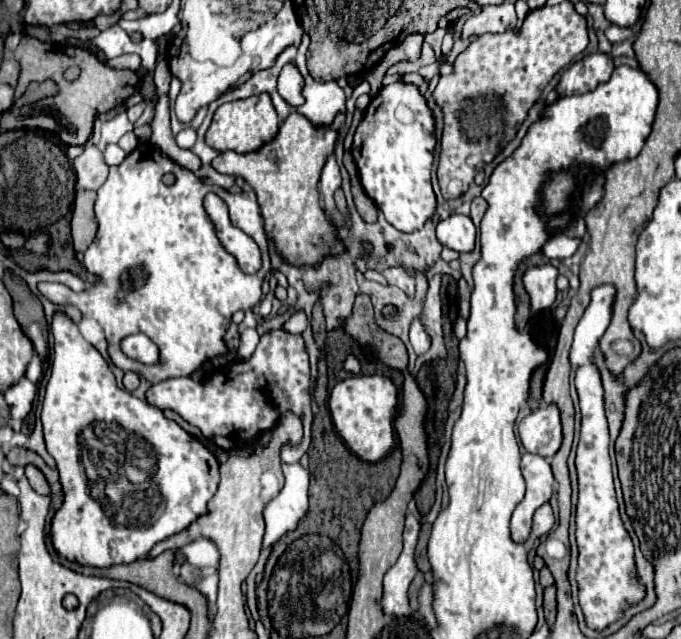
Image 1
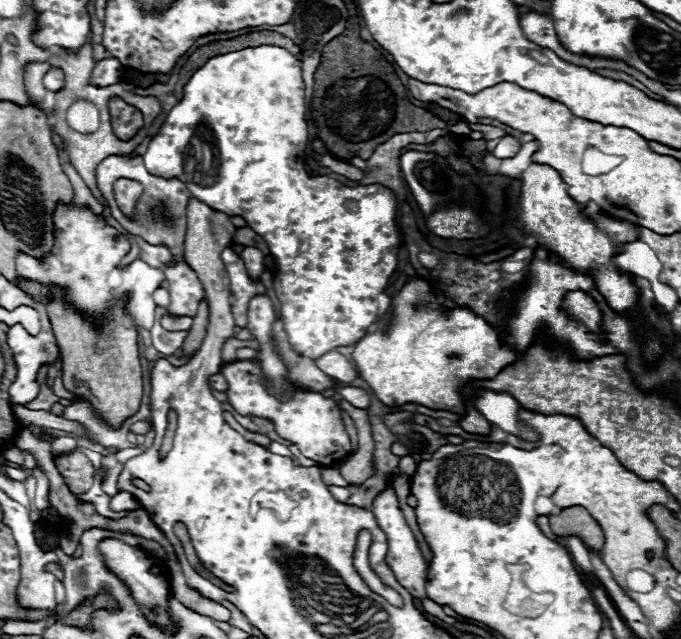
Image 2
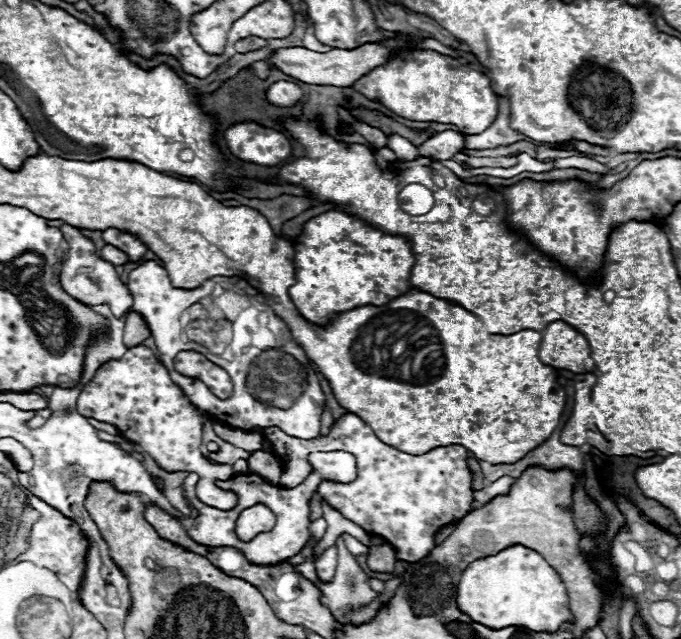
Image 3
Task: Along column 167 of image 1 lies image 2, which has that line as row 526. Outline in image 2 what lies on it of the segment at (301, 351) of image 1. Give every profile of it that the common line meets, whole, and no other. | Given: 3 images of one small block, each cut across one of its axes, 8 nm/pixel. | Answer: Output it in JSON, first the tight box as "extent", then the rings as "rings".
{"extent":[372,490,426,598],"rings":[[[386,490],[386,492],[380,492],[374,500],[374,506],[372,506],[372,512],[378,520],[378,526],[384,528],[384,534],[388,538],[388,554],[386,554],[386,562],[388,566],[392,566],[392,572],[396,574],[396,580],[400,582],[400,586],[404,586],[414,598],[424,598],[426,592],[424,592],[424,582],[426,582],[426,560],[420,552],[420,546],[418,546],[418,540],[416,536],[412,534],[410,526],[406,524],[404,516],[402,516],[402,510],[398,508],[398,498],[394,494],[394,490]]]}

